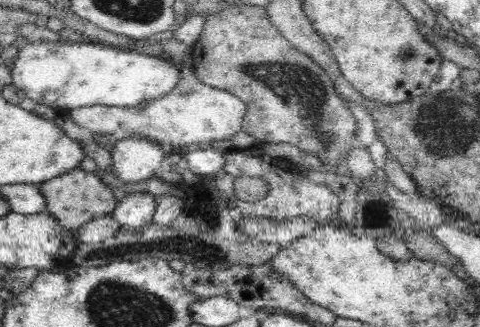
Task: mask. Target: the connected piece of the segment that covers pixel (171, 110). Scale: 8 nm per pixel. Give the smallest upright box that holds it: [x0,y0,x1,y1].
[69,65,247,149]

